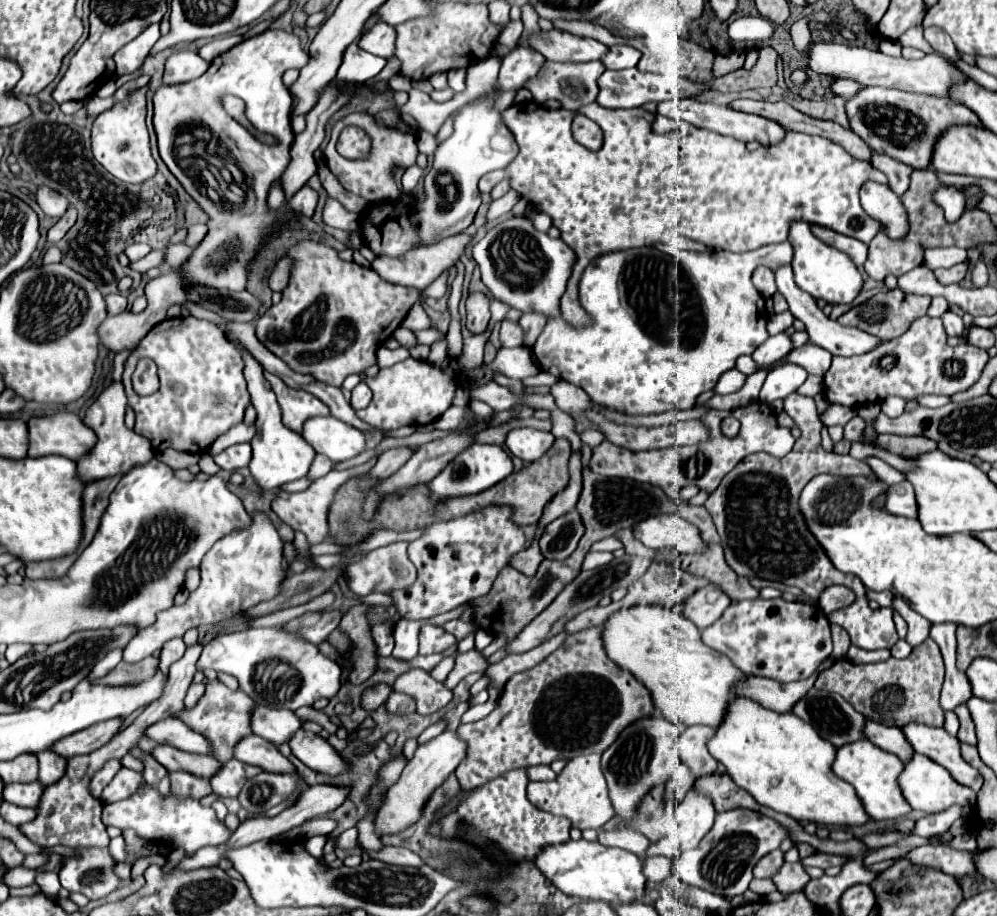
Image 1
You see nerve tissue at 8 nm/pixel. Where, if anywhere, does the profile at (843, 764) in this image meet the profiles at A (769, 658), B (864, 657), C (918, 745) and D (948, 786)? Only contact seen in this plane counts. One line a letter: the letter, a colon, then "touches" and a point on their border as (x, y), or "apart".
A: apart
B: apart
C: apart
D: touches (900, 790)

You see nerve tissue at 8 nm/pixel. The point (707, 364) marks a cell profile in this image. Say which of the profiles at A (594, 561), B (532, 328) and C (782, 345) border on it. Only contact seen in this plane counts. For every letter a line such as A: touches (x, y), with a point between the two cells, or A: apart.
A: apart
B: touches (539, 335)
C: touches (759, 345)

